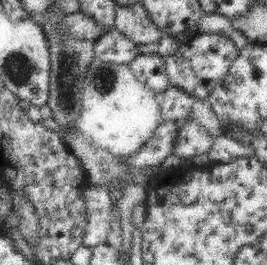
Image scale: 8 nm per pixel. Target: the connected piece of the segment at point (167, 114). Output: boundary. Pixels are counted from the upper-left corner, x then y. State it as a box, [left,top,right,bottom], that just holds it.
[159,86,194,123]

